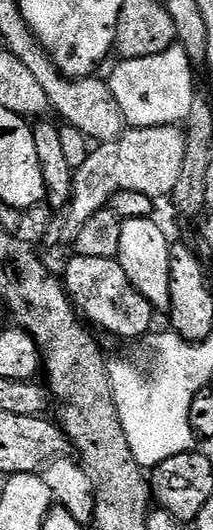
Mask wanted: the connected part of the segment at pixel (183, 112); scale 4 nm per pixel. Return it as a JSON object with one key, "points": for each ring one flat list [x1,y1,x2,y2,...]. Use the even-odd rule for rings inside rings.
{"points":[[180,46,153,54,149,58,119,60,109,75,111,93,121,106,123,119,132,128,182,125,188,118,197,89,196,69,189,54]]}

